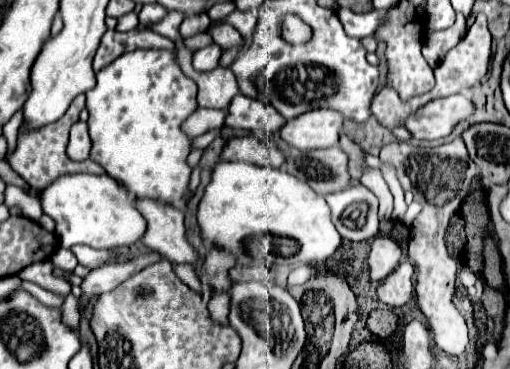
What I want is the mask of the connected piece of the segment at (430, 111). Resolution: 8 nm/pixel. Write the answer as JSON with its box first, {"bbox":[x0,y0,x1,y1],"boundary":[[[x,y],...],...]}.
{"bbox":[405,95,473,139],"boundary":[[[449,95],[433,99],[419,107],[405,119],[405,129],[413,139],[439,139],[447,137],[453,127],[473,113],[473,103],[463,95]]]}

